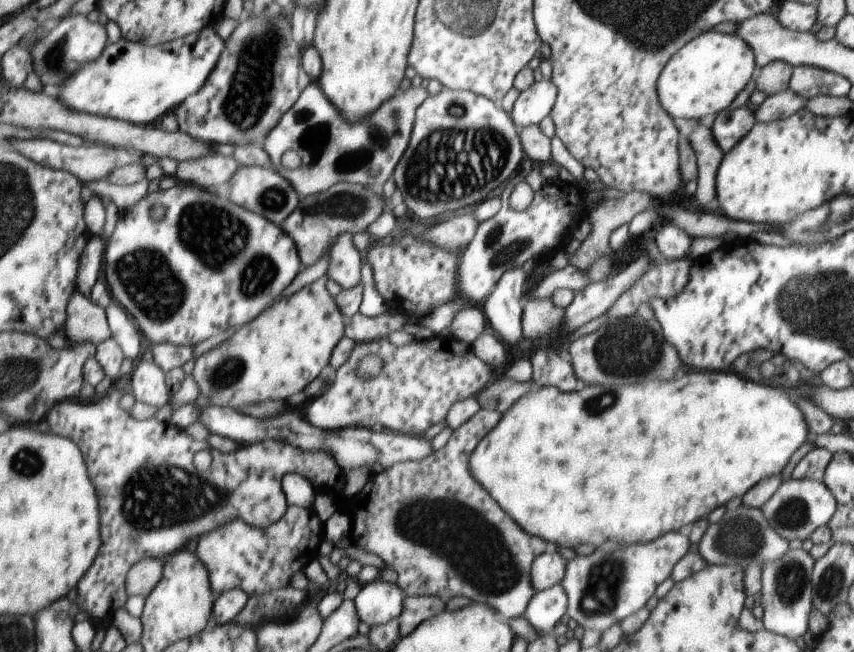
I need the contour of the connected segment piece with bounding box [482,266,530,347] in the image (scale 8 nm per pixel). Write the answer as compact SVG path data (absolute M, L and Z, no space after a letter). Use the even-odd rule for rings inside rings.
M519 266L507 270L483 304L486 327L507 347L516 345L522 338L520 317L523 305L519 300L523 296L523 284L529 280Z

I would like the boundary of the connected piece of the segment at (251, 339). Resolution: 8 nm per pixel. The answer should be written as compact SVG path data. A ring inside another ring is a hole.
M327 277L317 280L291 297L280 298L252 323L239 327L231 338L202 354L195 361L192 373L200 393L207 396L214 406L241 409L274 399L286 400L305 390L319 375L326 374L333 352L345 338L347 322L325 284Z

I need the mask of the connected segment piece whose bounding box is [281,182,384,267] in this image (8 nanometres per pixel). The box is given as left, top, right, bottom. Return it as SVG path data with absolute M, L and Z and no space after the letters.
M338 183L327 193L303 196L301 206L285 220L281 228L296 242L303 267L309 267L316 264L344 233L353 235L364 232L380 216L383 200L379 191L359 183Z

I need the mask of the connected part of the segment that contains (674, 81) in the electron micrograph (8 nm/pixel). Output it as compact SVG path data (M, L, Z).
M704 31L677 50L664 65L657 80L659 102L673 120L692 119L717 114L731 104L731 100L745 88L753 74L753 52L734 34Z

